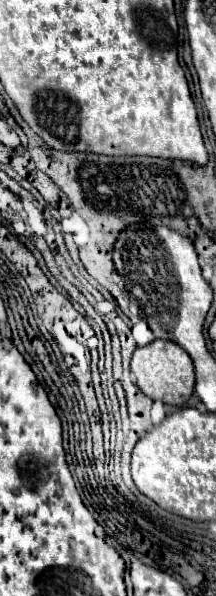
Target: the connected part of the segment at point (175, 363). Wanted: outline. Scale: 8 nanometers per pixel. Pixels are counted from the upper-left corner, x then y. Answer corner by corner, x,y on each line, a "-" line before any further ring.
156,339
146,347
136,347
130,369
136,377
136,385
144,395
154,401
162,401
172,407
184,405
194,391
194,365
190,355
176,343

